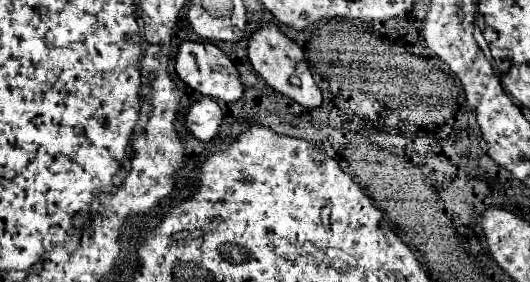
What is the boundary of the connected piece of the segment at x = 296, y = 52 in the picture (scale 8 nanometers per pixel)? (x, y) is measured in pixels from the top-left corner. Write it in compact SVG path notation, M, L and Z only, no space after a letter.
M272 21L264 23L252 33L252 37L248 41L248 59L250 59L252 67L260 73L260 77L278 93L298 101L302 107L308 107L308 109L316 109L322 105L322 93L312 79L308 63L304 61L304 51L296 45L296 41L286 37L276 27L276 23L272 23Z

